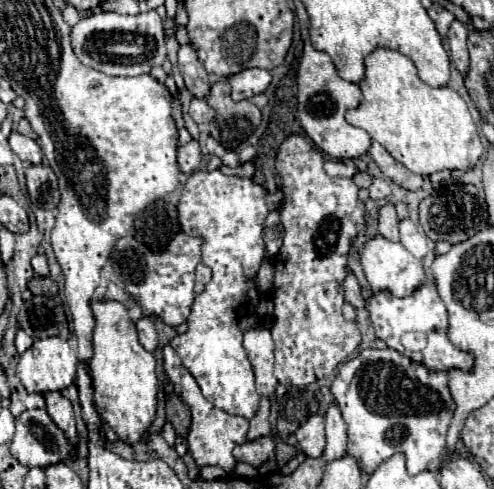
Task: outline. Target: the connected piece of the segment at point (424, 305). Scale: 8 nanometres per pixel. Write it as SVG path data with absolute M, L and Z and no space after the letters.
M426 275L422 285L408 297L396 297L388 289L376 291L368 299L370 321L374 325L376 337L382 339L390 349L396 349L404 357L424 365L430 371L472 371L474 369L474 355L470 351L458 349L448 339L448 315L446 307L438 295L436 283L432 275Z

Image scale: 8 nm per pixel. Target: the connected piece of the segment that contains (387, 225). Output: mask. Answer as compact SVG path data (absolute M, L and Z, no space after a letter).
M386 203L380 209L378 233L388 237L388 239L398 239L398 217L396 217L396 209L394 209L392 203Z

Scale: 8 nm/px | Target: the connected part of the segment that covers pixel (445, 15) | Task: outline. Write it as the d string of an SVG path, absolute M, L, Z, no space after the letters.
M432 5L432 7L428 9L428 15L430 15L430 19L434 21L436 31L440 33L440 39L444 41L444 39L446 39L446 33L448 33L448 27L450 27L450 23L454 21L454 15L448 13L448 11L446 11L444 7L440 7L440 5Z

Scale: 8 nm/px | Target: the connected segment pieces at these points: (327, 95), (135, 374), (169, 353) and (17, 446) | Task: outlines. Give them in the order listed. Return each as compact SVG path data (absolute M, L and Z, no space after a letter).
M310 43L304 45L304 55L298 67L298 115L302 129L308 133L308 137L332 159L354 159L368 151L370 147L370 135L364 129L352 127L346 123L344 113L348 107L356 107L362 99L362 93L358 85L344 81L332 63L332 59L316 51Z
M104 299L104 301L90 301L90 307L96 321L92 335L92 359L88 361L88 373L92 377L92 389L94 389L94 405L98 415L116 431L116 435L124 443L132 445L152 425L156 413L156 393L160 389L159 381L156 379L156 359L152 353L140 347L136 337L136 325L130 321L126 307L122 303Z
M166 345L163 349L163 365L166 376L174 385L174 391L182 397L182 401L192 411L192 427L190 427L190 433L188 433L186 439L188 439L188 451L194 457L196 465L198 467L204 467L204 465L220 465L224 471L232 473L234 471L234 465L236 465L236 459L232 457L232 449L236 445L242 445L246 441L248 421L244 417L224 413L222 409L216 409L210 401L206 401L204 395L200 393L200 387L198 387L196 379L182 365L178 353L170 345Z
M32 409L32 411L24 411L20 417L16 417L16 435L12 439L10 453L24 467L46 469L50 465L64 463L72 455L76 455L76 445L72 445L66 439L64 431L60 427L56 427L56 423L50 419L50 415L44 409Z

